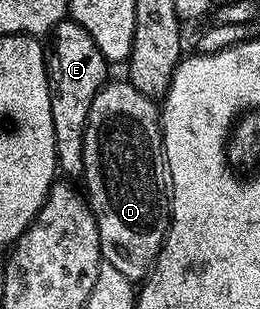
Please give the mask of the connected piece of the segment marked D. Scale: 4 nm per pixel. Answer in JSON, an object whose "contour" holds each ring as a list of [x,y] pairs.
{"contour":[[[126,80],[108,81],[99,89],[97,96],[93,96],[85,128],[81,181],[87,185],[85,197],[97,224],[102,261],[113,264],[113,268],[117,268],[117,272],[121,272],[126,278],[146,278],[167,238],[167,228],[171,220],[169,175],[163,156],[160,107],[152,99],[137,92],[137,88],[133,88]]]}

